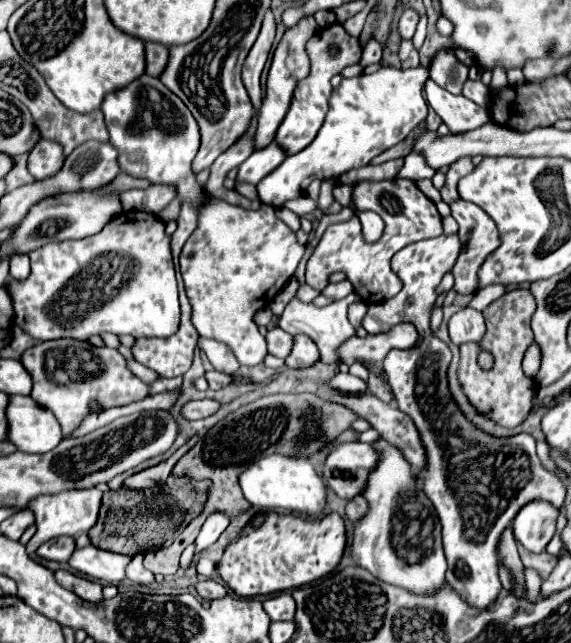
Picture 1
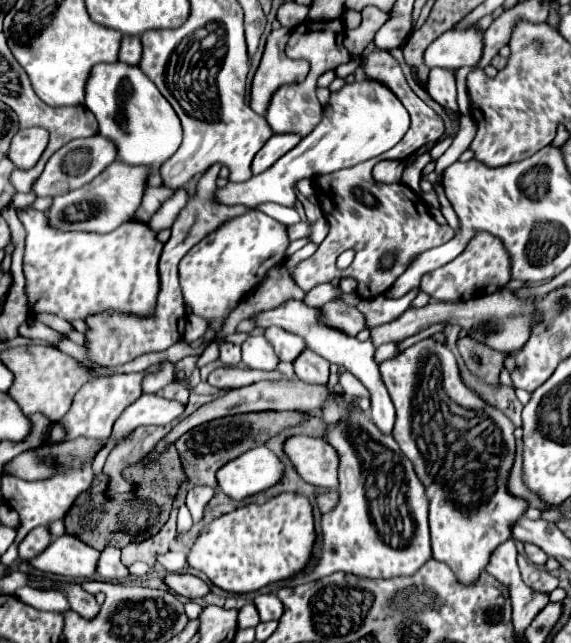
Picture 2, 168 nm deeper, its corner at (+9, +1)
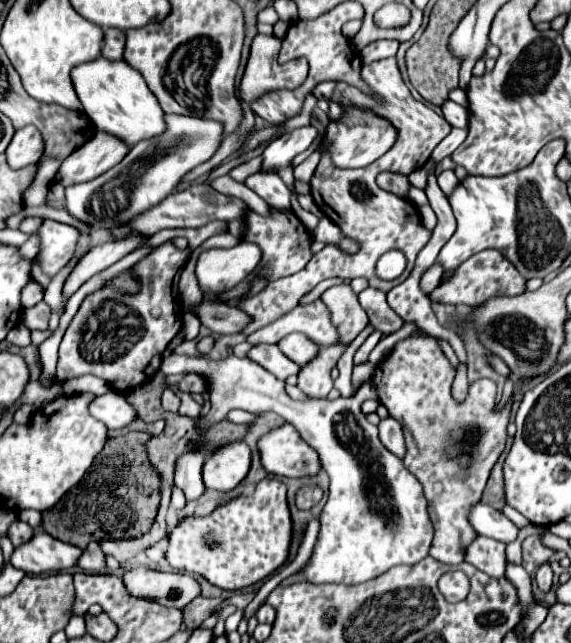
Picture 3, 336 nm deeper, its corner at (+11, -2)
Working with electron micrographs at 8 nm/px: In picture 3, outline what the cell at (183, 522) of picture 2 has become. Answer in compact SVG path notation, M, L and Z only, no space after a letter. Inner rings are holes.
M173 484L170 510L171 511L180 510L185 506L185 504L186 499L184 493L180 488L176 486L176 484Z

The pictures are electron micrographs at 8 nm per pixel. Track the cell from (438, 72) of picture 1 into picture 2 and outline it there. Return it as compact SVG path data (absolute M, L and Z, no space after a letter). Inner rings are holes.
M431 68L427 80L427 94L445 108L457 112L457 90L455 90L455 74L445 68Z

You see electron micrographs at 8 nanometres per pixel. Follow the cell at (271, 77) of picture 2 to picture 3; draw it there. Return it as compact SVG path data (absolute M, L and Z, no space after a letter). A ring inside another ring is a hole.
M255 35L255 39L251 41L251 53L249 53L249 59L245 65L245 73L239 83L239 95L243 101L251 103L253 99L257 99L261 93L265 93L269 89L299 87L305 81L309 71L308 61L302 57L279 64L277 63L279 49L281 49L281 41L275 35Z

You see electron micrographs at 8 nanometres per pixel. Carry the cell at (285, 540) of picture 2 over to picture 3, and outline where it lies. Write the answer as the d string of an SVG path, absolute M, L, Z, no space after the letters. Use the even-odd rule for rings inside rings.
M261 479L253 495L239 495L205 517L185 517L167 537L167 563L177 571L199 573L221 589L243 589L269 577L285 563L291 543L291 515L285 485Z

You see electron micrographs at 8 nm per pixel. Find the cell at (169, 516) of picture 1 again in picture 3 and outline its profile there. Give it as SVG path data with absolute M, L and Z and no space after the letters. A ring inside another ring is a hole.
M141 431L107 439L103 451L97 455L81 483L65 493L57 507L41 513L43 531L81 549L91 541L135 539L147 533L159 507L159 477L145 453L145 441L149 439L151 435Z

